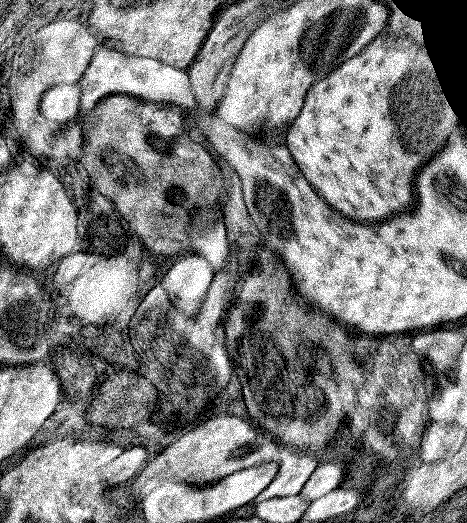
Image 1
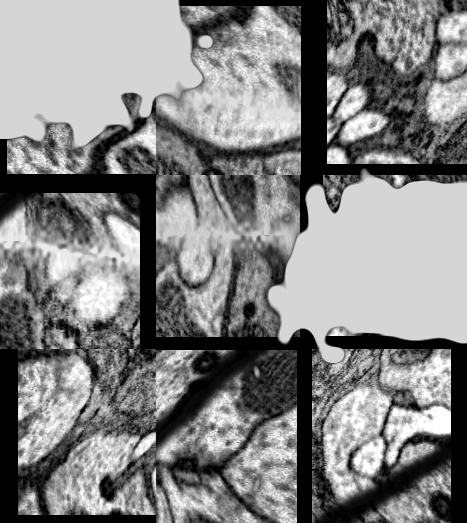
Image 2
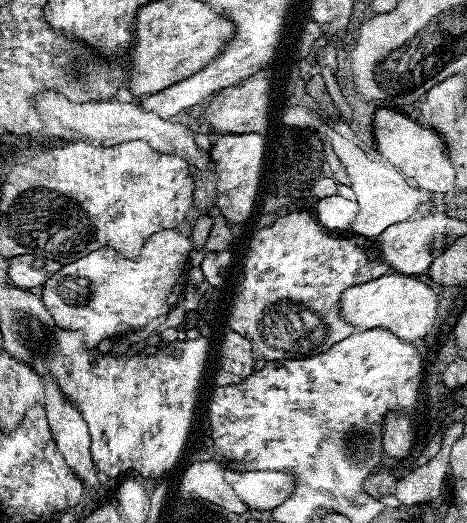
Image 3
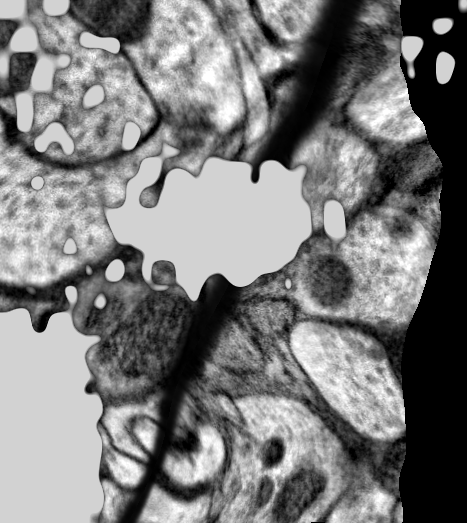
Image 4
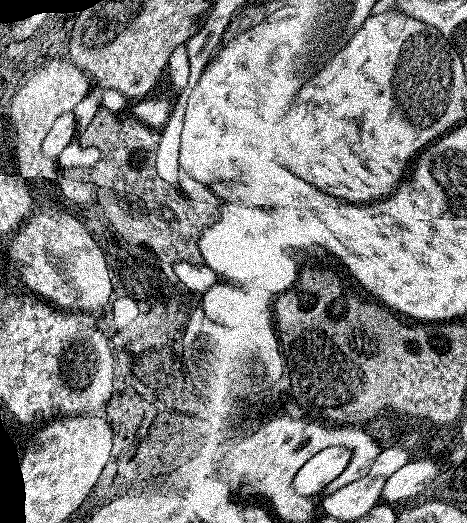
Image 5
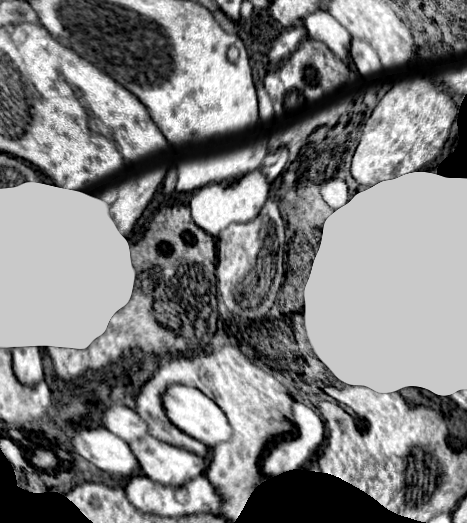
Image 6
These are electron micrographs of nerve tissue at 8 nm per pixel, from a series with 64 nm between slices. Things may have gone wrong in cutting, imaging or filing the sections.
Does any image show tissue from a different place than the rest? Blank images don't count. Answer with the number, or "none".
3

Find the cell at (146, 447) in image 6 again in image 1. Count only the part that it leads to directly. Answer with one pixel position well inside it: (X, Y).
(275, 512)

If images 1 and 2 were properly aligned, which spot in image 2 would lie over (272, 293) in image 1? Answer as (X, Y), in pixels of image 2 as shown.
(260, 289)

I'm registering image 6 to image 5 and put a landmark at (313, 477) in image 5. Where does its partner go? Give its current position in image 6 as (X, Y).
(211, 424)

